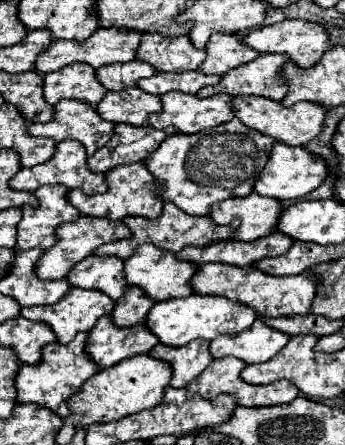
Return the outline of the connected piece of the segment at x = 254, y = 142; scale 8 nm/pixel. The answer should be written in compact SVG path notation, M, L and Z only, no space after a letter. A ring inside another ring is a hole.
M237 118L201 130L197 134L175 134L163 140L161 146L145 160L145 166L159 182L159 194L165 202L173 202L177 208L191 216L205 216L211 206L253 192L259 172L269 162L269 154L275 140L253 128L247 128Z

